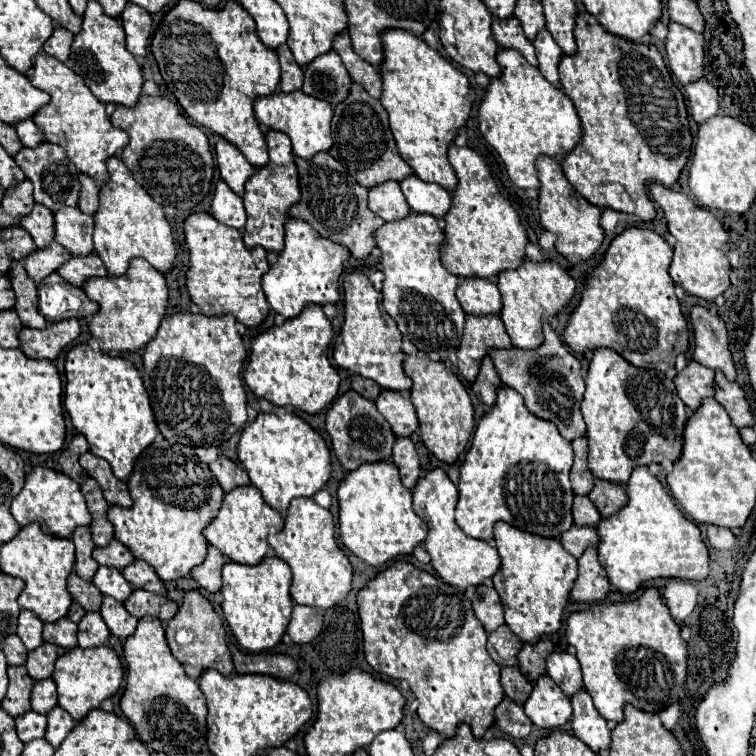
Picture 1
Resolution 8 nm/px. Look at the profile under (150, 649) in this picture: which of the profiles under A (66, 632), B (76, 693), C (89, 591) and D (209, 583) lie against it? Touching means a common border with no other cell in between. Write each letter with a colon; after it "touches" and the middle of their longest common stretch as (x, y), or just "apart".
A: apart
B: touches (125, 668)
C: apart
D: apart

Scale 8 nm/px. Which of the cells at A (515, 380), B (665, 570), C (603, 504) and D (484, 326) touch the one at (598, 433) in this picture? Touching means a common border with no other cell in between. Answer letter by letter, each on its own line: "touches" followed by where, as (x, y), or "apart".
A: touches (581, 402)
B: touches (632, 471)
C: touches (609, 481)
D: apart

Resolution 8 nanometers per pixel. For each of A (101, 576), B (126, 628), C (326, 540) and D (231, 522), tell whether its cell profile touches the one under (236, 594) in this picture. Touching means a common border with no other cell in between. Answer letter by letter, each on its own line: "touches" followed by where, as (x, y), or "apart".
A: apart
B: apart
C: touches (290, 574)
D: touches (246, 563)

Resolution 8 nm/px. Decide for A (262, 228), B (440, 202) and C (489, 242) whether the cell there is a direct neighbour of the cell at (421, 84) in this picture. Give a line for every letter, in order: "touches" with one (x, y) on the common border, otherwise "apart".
A: apart
B: touches (433, 183)
C: touches (453, 168)

